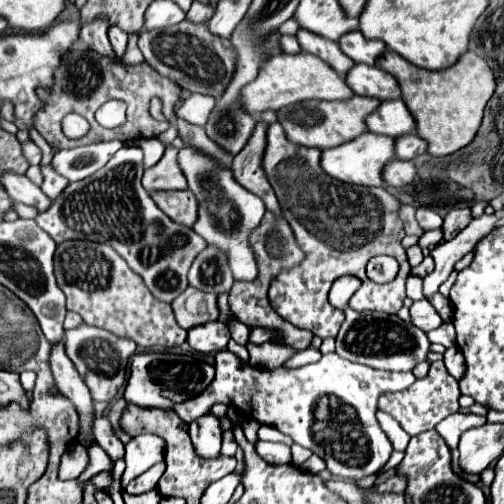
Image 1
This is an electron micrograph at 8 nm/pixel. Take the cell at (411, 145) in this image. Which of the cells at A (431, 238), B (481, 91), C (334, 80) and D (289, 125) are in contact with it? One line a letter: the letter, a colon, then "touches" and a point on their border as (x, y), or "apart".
A: apart
B: touches (423, 139)
C: apart
D: apart

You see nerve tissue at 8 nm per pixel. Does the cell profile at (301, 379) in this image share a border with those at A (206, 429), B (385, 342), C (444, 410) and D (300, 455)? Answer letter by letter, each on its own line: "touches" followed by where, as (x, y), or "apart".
A: touches (198, 417)
B: touches (370, 366)
C: touches (391, 392)
D: touches (304, 447)

